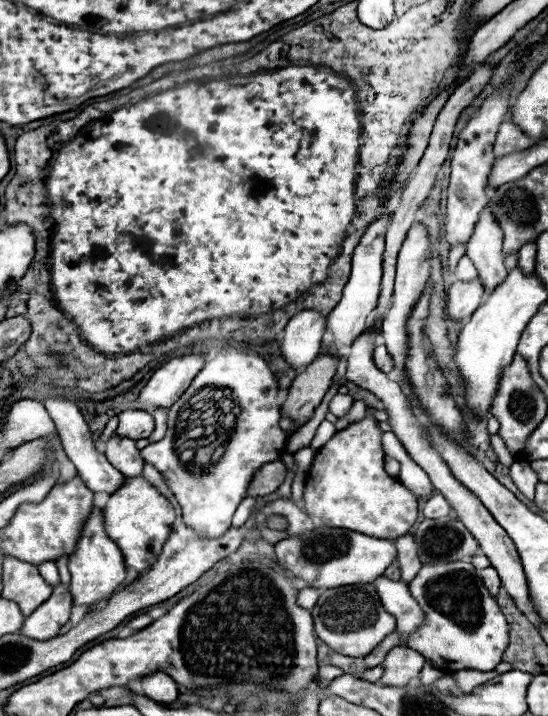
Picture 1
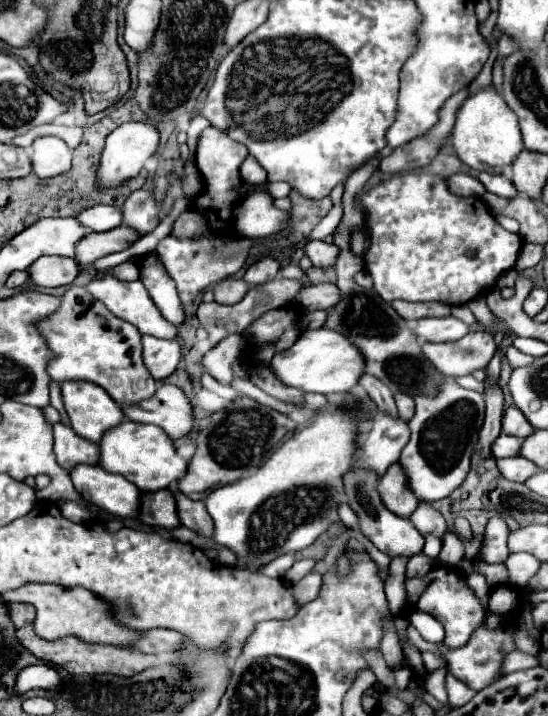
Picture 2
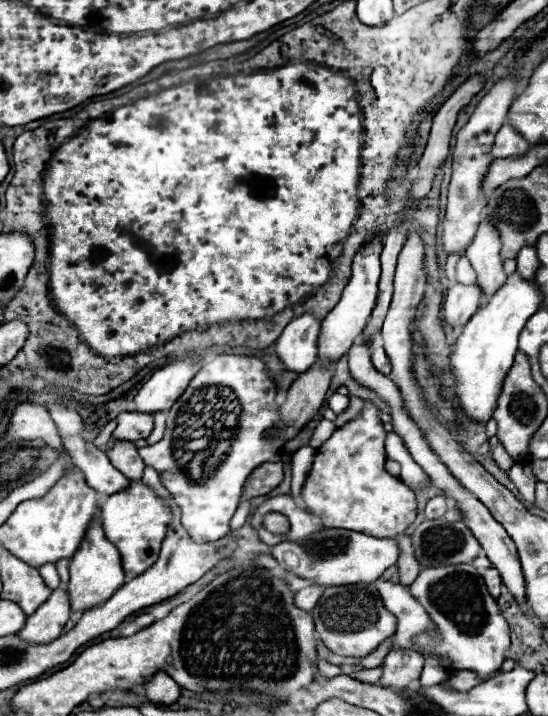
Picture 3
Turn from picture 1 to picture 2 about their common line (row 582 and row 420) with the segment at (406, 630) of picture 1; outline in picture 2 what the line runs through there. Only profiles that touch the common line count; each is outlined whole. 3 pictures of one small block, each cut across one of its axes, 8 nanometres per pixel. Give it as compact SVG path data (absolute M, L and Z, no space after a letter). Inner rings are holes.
M378 412L372 430L362 444L364 458L356 464L360 464L360 468L372 468L378 476L382 476L386 468L400 458L408 436L408 424L402 418L394 418L388 412Z

